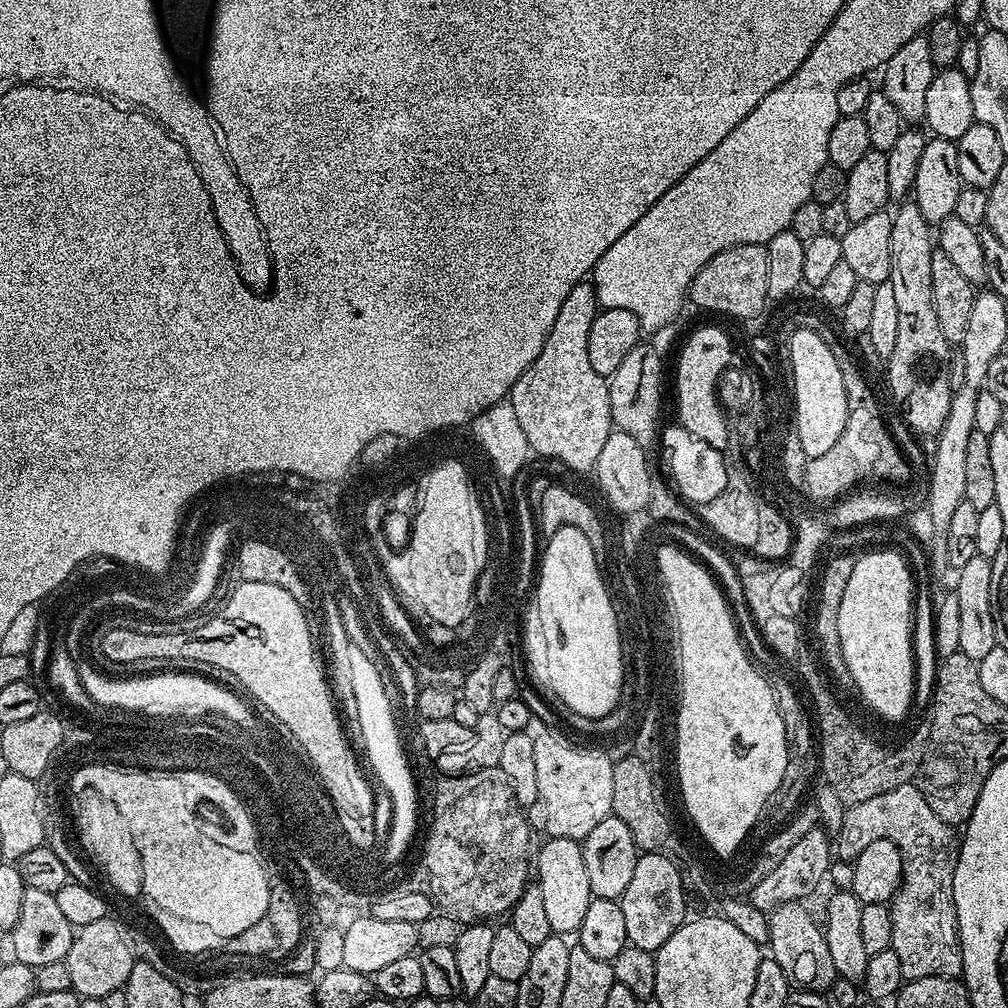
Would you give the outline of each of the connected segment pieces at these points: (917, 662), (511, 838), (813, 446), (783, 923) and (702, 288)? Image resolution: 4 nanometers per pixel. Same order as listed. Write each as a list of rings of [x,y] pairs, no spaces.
[[[881,522],[879,524],[863,524],[853,528],[841,528],[833,531],[830,536],[831,551],[836,554],[856,554],[869,547],[868,540],[877,540],[877,545],[891,546],[902,550],[908,569],[912,571],[912,587],[914,589],[914,619],[912,622],[912,654],[914,657],[914,683],[912,698],[915,707],[927,709],[932,703],[932,691],[936,685],[936,666],[938,657],[934,646],[934,595],[932,596],[932,576],[928,573],[928,556],[924,548],[896,522]]]
[[[481,767],[470,774],[440,779],[432,792],[432,815],[430,822],[434,825],[432,842],[424,842],[422,862],[419,870],[442,872],[438,876],[438,888],[458,888],[454,892],[458,904],[454,910],[458,912],[458,920],[462,924],[469,922],[488,922],[491,916],[511,913],[512,907],[522,898],[525,888],[530,883],[530,852],[528,856],[528,820],[524,817],[525,809],[515,798],[514,790],[507,777],[499,767]]]
[[[799,328],[788,339],[792,363],[792,392],[795,396],[796,422],[799,441],[807,457],[826,454],[834,447],[846,427],[846,386],[842,382],[842,370],[830,354],[830,346],[818,338],[814,330]]]
[[[803,903],[779,904],[772,909],[768,920],[768,944],[772,947],[770,952],[771,959],[778,962],[778,966],[782,966],[782,970],[786,970],[786,978],[789,985],[795,986],[797,989],[806,992],[827,993],[831,986],[837,980],[838,974],[834,970],[834,958],[830,958],[830,946],[826,946],[826,938],[824,937],[824,929],[810,913],[804,909]]]
[[[739,244],[722,250],[698,270],[690,289],[691,303],[705,308],[708,312],[721,312],[724,318],[730,318],[733,312],[753,312],[760,299],[766,294],[766,278],[770,274],[770,265],[766,263],[766,250],[762,244]]]

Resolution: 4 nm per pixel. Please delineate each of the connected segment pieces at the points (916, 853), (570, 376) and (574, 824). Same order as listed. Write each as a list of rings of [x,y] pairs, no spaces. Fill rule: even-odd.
[[[909,782],[898,786],[894,790],[890,790],[886,794],[878,794],[878,798],[866,798],[866,802],[859,802],[859,807],[855,812],[844,813],[842,818],[842,830],[838,830],[834,834],[834,852],[837,859],[844,861],[855,861],[858,854],[866,850],[873,842],[889,840],[894,842],[894,846],[898,846],[898,850],[902,854],[902,874],[903,878],[900,880],[900,889],[896,891],[896,895],[890,901],[892,909],[892,949],[894,954],[898,954],[898,962],[902,962],[902,974],[905,981],[926,978],[927,976],[950,976],[959,977],[964,971],[962,966],[962,950],[960,949],[960,931],[956,925],[956,907],[954,906],[954,866],[956,859],[960,853],[960,845],[958,843],[958,836],[954,833],[953,825],[942,822],[942,818],[938,818],[938,814],[934,814],[934,810],[930,810],[930,806],[926,802],[926,798],[920,793],[919,787],[915,783]]]
[[[581,282],[573,286],[570,294],[566,294],[566,302],[562,302],[562,310],[558,310],[558,318],[554,318],[554,326],[534,362],[514,382],[510,393],[510,403],[514,406],[514,414],[518,418],[522,430],[526,433],[526,442],[533,453],[549,456],[576,472],[591,473],[598,462],[598,454],[602,454],[602,446],[606,446],[606,438],[614,431],[610,414],[610,394],[608,381],[590,366],[588,343],[590,342],[590,326],[594,322],[598,305],[596,289],[591,283]]]
[[[536,732],[534,736],[535,777],[538,778],[539,803],[544,804],[544,828],[551,838],[570,838],[584,841],[602,822],[602,818],[612,815],[612,799],[614,798],[614,763],[600,748],[583,748],[575,744],[571,735],[560,732]]]

